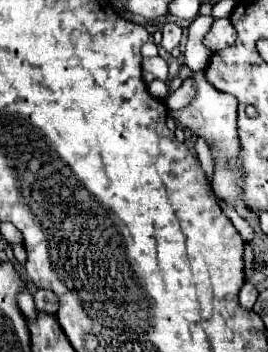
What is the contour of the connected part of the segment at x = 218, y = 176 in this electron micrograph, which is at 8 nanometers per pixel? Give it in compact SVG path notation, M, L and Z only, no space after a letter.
M193 72L191 80L195 86L195 98L189 102L189 106L185 106L181 110L173 110L171 116L179 126L191 130L195 136L203 138L209 144L211 158L213 158L211 188L213 188L215 196L235 210L247 210L247 204L243 200L243 188L241 188L241 180L243 180L245 172L243 172L243 164L239 164L237 100L235 100L235 96L219 92L217 88L213 88L207 82L205 72Z

